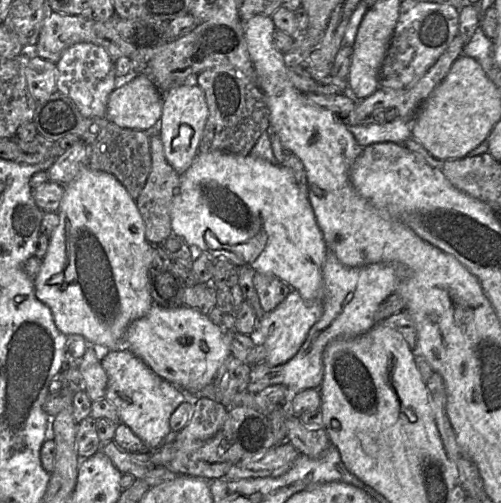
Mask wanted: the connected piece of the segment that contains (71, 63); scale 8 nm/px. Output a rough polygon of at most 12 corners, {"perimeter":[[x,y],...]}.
{"perimeter":[[93,43],[64,51],[57,91],[105,117],[114,59]]}

